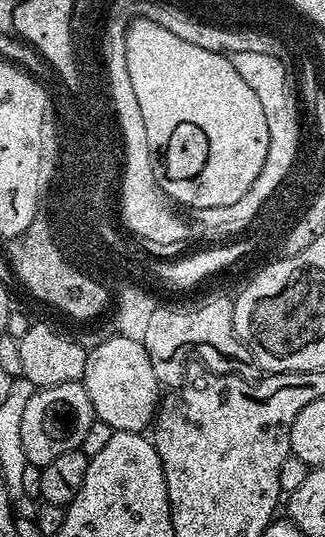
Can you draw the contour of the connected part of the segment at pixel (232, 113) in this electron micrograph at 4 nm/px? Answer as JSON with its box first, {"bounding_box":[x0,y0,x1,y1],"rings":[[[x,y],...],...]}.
{"bounding_box":[123,19,269,212],"rings":[[[133,19],[127,27],[127,36],[123,40],[126,51],[127,73],[133,87],[133,95],[141,105],[141,118],[145,121],[145,134],[149,141],[149,153],[152,154],[153,173],[162,186],[163,191],[174,199],[176,204],[187,207],[199,207],[200,212],[214,212],[214,207],[231,207],[251,186],[255,178],[267,167],[267,154],[269,153],[269,124],[265,121],[265,109],[261,109],[261,101],[257,101],[257,90],[252,84],[241,81],[237,69],[233,69],[230,58],[226,54],[210,52],[202,43],[189,44],[171,33],[153,20]]]}

